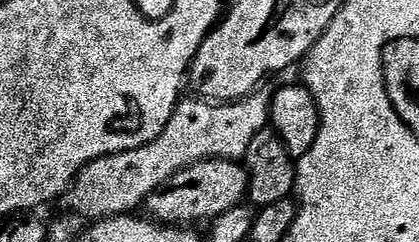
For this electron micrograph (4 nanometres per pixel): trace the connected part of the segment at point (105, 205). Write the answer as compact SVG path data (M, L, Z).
M257 90L251 96L243 96L241 100L231 102L209 102L204 98L196 100L181 99L176 106L176 112L171 116L170 122L163 133L146 146L138 150L122 151L118 154L107 155L106 158L92 160L79 172L66 196L69 209L77 212L87 219L104 219L107 216L123 215L140 207L148 196L161 188L174 174L197 164L199 160L235 160L244 158L247 154L251 140L270 124L270 96L264 90Z

